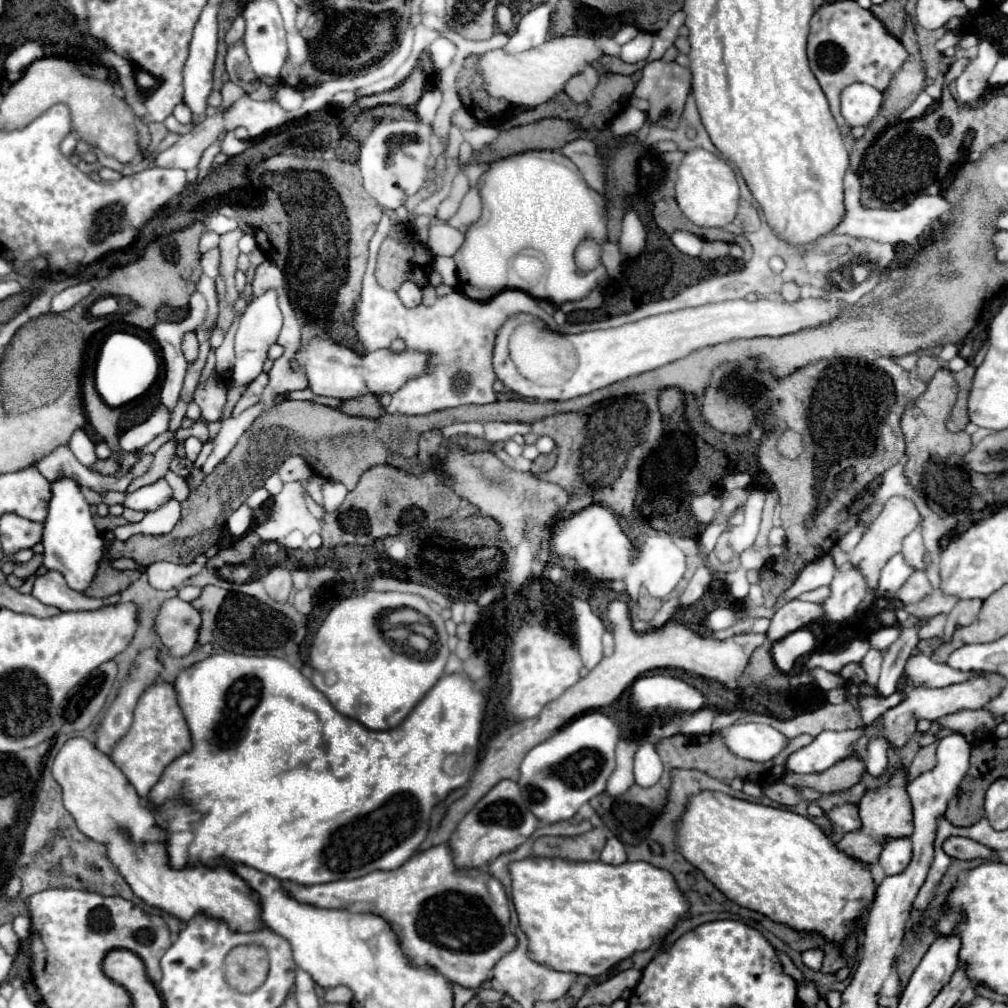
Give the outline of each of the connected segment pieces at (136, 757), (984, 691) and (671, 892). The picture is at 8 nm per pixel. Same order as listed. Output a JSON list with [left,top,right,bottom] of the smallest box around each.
[[111,683,191,801],[851,673,1005,757],[509,857,689,977]]

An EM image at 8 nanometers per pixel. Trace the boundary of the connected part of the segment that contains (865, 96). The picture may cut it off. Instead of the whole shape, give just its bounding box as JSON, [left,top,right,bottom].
[841,83,883,127]

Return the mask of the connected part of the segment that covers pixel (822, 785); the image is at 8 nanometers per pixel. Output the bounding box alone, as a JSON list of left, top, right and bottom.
[783,757,865,793]

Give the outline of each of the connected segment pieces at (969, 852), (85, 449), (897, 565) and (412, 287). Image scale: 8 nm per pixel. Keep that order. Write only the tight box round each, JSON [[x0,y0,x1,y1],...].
[[943,837,995,861],[69,431,99,469],[879,553,915,597],[397,281,421,307]]

